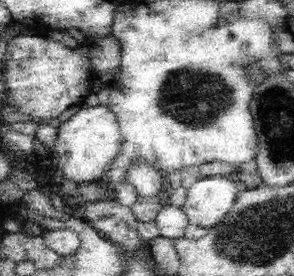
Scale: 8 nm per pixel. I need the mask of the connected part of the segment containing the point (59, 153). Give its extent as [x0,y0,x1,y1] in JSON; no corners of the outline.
[42,105,122,183]

